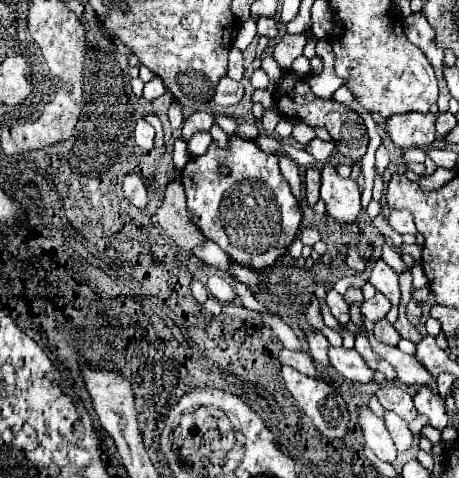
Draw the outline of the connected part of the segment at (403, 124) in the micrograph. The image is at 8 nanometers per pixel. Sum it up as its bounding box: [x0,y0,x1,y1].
[388,112,436,148]

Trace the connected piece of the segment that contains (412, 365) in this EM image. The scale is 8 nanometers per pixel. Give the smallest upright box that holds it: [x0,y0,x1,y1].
[366,332,436,390]

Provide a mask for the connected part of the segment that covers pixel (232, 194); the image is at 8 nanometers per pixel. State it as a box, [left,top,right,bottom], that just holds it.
[182,136,302,270]

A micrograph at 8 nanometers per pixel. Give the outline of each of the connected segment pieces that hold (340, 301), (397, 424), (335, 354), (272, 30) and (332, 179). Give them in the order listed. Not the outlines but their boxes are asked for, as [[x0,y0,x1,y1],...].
[[326,290,350,324],[384,412,414,452],[328,348,374,382],[258,16,278,38],[320,168,360,224]]

